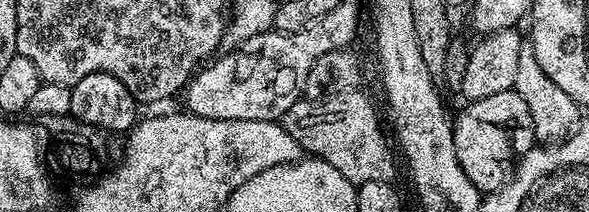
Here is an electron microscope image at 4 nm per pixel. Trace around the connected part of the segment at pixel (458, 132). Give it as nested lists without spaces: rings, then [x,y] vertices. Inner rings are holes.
[[[515,89],[469,101],[464,107],[460,115],[455,115],[452,127],[458,164],[462,164],[462,172],[470,176],[470,184],[474,184],[474,188],[482,192],[500,190],[512,177],[516,163],[536,142],[530,108],[526,108],[526,100],[522,100]]]

